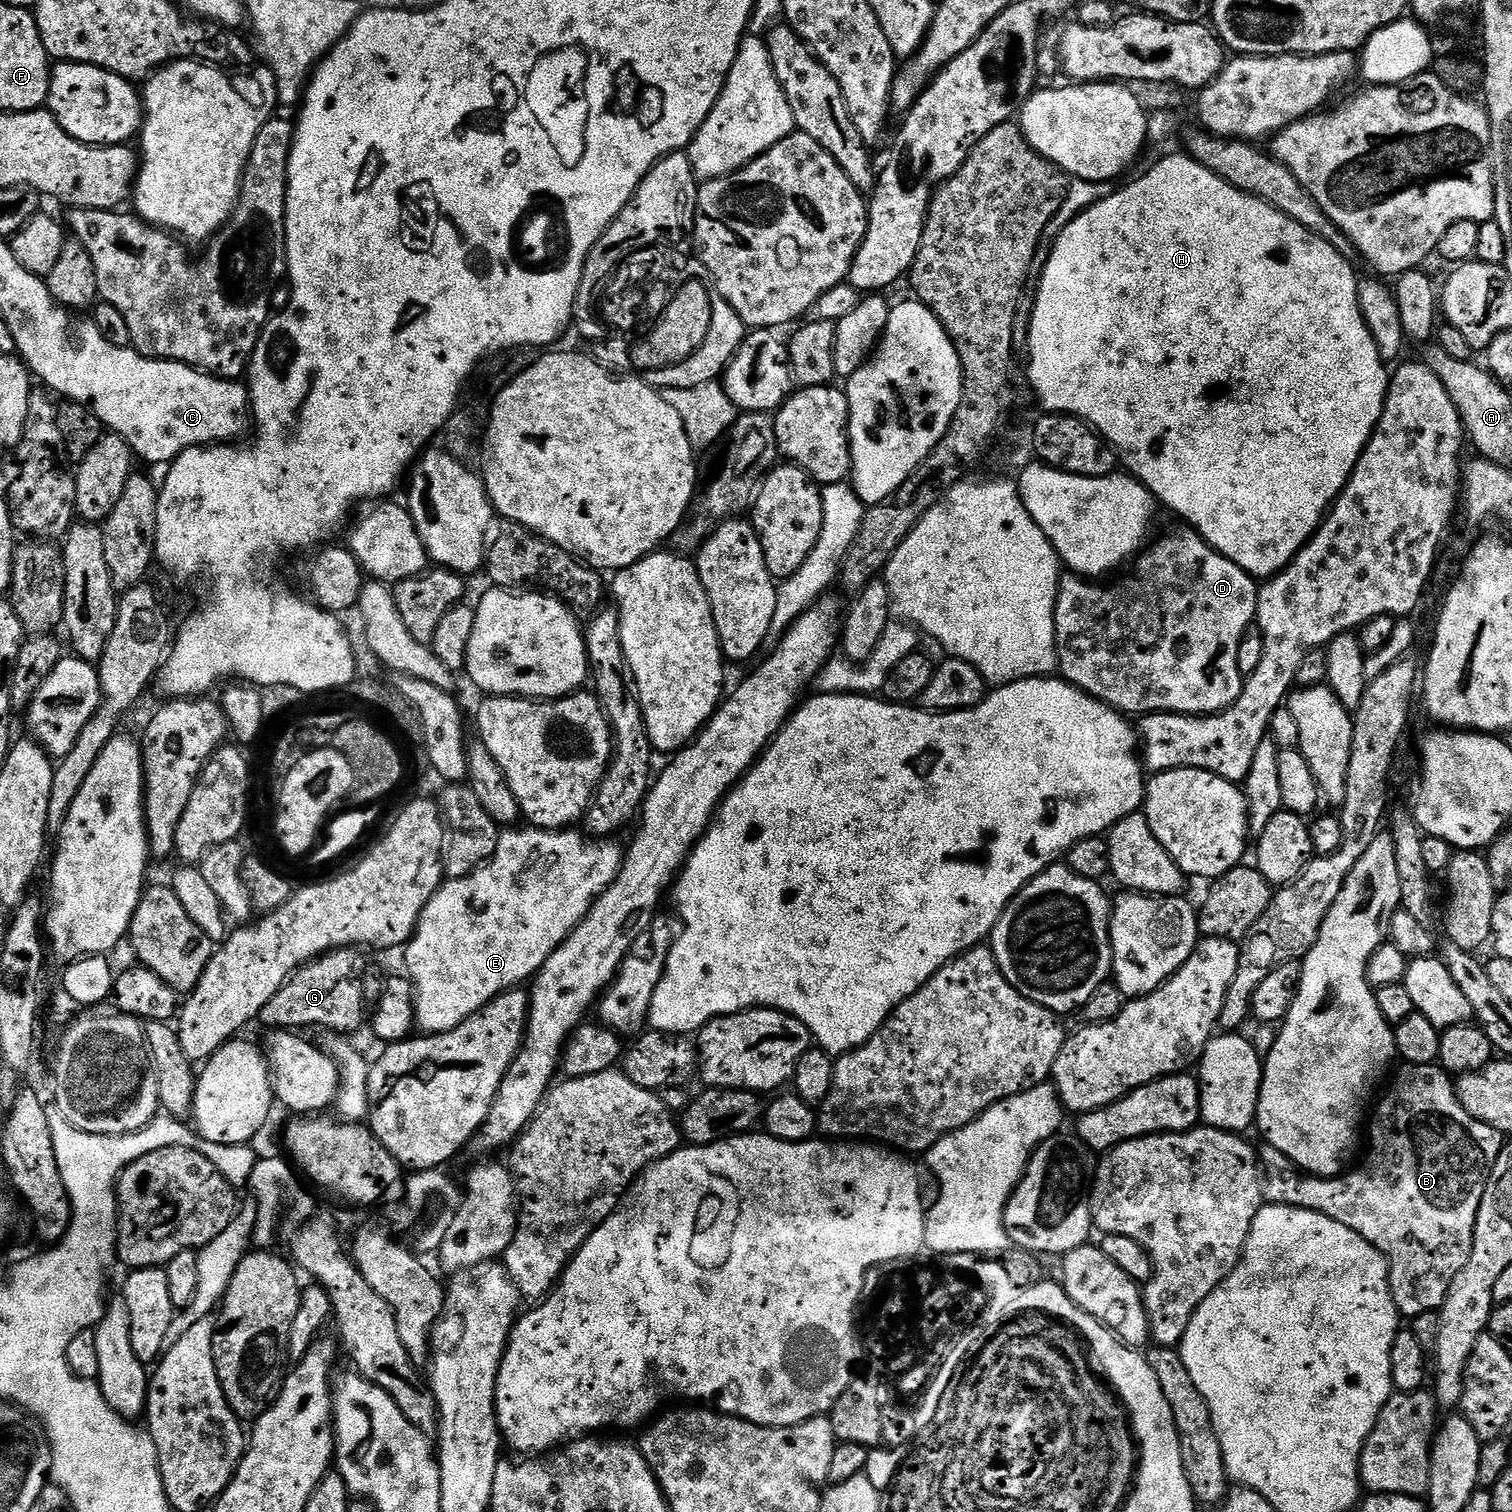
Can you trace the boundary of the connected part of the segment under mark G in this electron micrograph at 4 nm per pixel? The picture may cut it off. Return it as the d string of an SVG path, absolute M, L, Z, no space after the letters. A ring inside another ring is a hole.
M335 948L332 952L325 952L317 956L302 967L266 1002L266 1006L260 1012L259 1023L264 1023L268 1030L304 1030L300 1028L312 1028L317 1024L320 1028L329 1028L332 1034L352 1034L366 1024L366 1005L362 994L362 978L364 971L368 969L369 961L364 960L365 953L354 948Z

